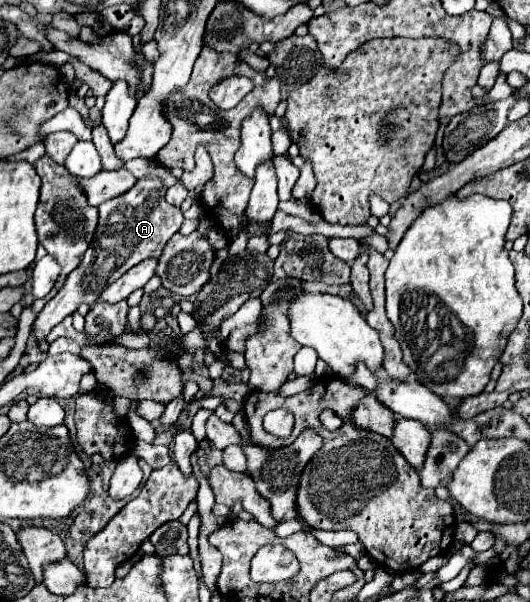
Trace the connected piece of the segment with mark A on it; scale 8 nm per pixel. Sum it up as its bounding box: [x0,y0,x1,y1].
[33,180,183,342]

